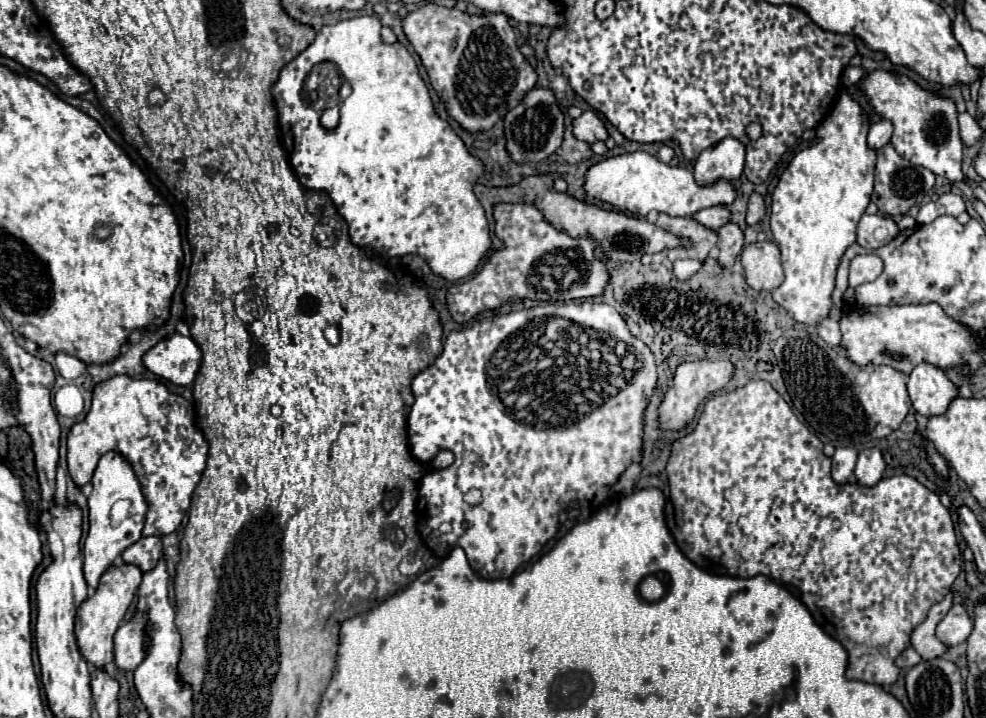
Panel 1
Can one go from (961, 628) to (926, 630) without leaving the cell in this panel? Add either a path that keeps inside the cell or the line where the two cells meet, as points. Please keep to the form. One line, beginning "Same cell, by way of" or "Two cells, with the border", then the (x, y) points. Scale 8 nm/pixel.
Two cells, with the border (948, 649), (948, 646), (945, 646), (935, 636), (935, 630), (956, 601)

